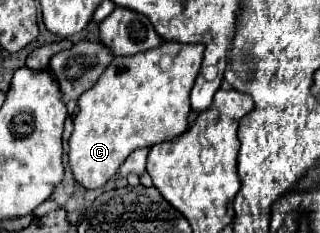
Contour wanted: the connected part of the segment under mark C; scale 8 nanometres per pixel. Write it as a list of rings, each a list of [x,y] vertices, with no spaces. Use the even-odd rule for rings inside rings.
[[[171,43],[133,57],[113,57],[101,79],[77,101],[79,113],[73,119],[69,163],[85,189],[103,187],[135,149],[173,141],[187,129],[189,93],[201,69],[203,51],[205,45],[181,45],[169,71],[161,71],[159,59],[163,53],[173,53]]]

